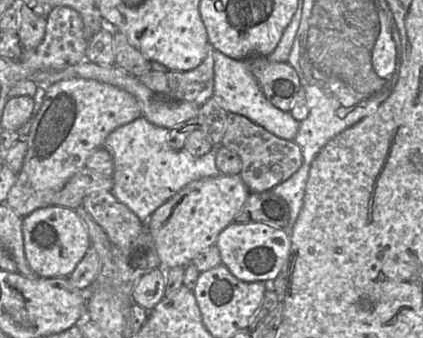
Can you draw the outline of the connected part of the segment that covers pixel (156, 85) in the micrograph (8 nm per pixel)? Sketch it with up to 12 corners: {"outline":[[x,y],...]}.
{"outline":[[214,51],[190,71],[149,71],[157,96],[202,105],[213,97]]}

